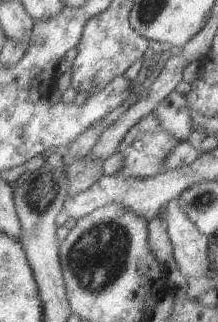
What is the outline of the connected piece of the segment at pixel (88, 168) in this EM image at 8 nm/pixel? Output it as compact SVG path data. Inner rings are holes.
M86 159L68 164L63 169L68 175L69 197L76 197L78 193L88 191L92 185L104 177L104 161L102 159Z

